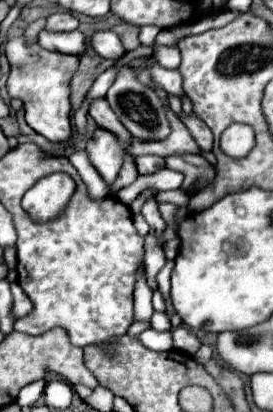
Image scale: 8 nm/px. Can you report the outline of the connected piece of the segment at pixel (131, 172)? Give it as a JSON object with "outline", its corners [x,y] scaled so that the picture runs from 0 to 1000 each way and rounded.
{"outline":[[[465,381],[458,386],[458,396],[451,396],[451,405],[443,405],[443,415],[436,415],[436,425],[429,425],[429,434],[421,434],[421,444],[436,449],[436,459],[443,454],[465,454],[473,444],[487,444],[495,434],[502,434],[502,405],[495,405],[495,391],[487,391],[487,381]]]}

